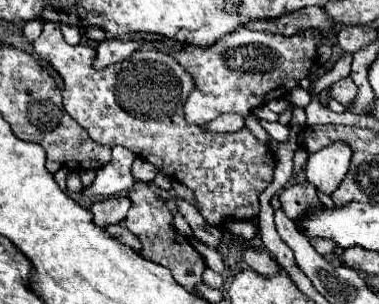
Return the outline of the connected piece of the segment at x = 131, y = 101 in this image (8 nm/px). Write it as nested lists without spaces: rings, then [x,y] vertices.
[[[45,21],[45,29],[41,37],[33,41],[33,47],[35,53],[63,77],[63,109],[79,125],[83,125],[83,129],[87,129],[87,133],[95,141],[103,145],[123,145],[135,155],[153,163],[167,177],[185,183],[195,193],[199,213],[213,227],[219,227],[227,215],[233,215],[237,219],[258,220],[259,193],[273,179],[273,153],[247,127],[239,129],[237,133],[211,133],[201,125],[189,125],[185,121],[183,105],[189,93],[195,89],[195,81],[171,55],[155,49],[143,49],[105,69],[95,69],[95,47],[87,43],[69,45],[61,35],[61,25],[55,21]]]

